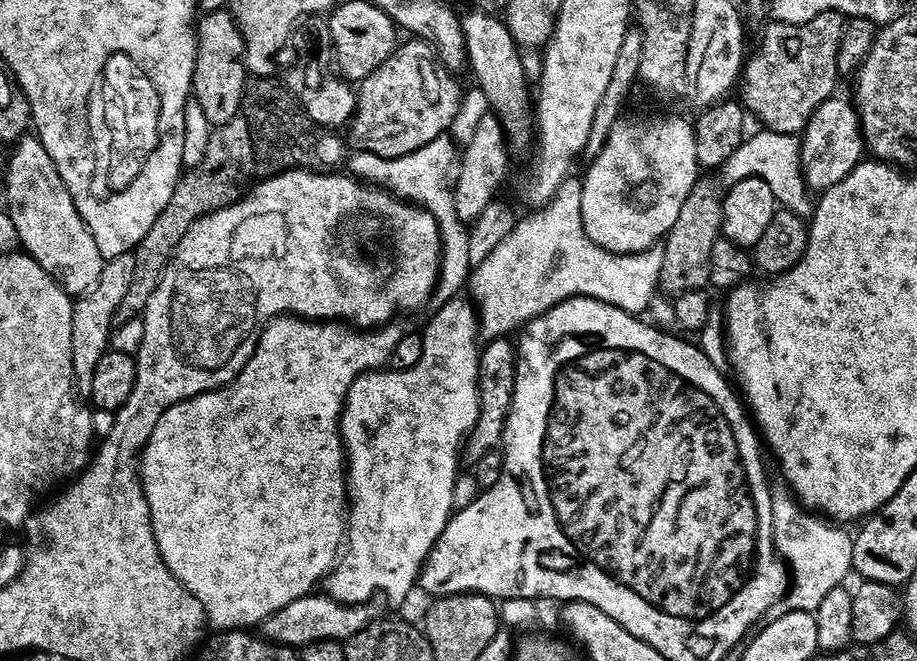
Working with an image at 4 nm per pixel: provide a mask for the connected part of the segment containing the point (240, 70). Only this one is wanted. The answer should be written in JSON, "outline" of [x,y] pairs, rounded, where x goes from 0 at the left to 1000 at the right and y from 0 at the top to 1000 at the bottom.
{"outline":[[[231,15],[216,36],[216,65],[214,70],[214,115],[209,121],[212,157],[231,186],[232,195],[246,191],[263,174],[267,162],[266,132],[273,123],[273,110],[266,101],[266,54],[253,26],[252,17]]]}

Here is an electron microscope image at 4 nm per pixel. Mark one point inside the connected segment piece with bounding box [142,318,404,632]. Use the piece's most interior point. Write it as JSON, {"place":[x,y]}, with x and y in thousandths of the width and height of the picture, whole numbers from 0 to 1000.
{"place":[272,794]}

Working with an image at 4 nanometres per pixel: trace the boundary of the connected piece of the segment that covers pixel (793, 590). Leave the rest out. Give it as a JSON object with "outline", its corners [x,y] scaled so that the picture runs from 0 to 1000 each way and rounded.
{"outline":[[[858,726],[841,731],[843,762],[843,814],[848,840],[862,864],[862,888],[855,908],[858,924],[889,927],[901,900],[919,888],[930,867],[930,809],[907,794],[893,779],[880,775],[864,746]]]}

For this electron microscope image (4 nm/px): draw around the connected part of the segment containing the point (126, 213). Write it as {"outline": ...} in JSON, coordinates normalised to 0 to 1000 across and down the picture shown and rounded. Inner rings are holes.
{"outline":[[[170,227],[165,234],[167,250],[173,254],[174,248],[174,278],[162,277],[157,283],[148,283],[135,301],[137,318],[133,318],[133,324],[116,324],[99,334],[100,359],[107,366],[107,378],[113,386],[115,395],[131,393],[138,381],[140,386],[147,383],[168,342],[168,336],[181,318],[181,312],[185,312],[193,281],[198,277],[198,262],[202,259],[201,236],[196,230],[179,228],[183,227]]]}

